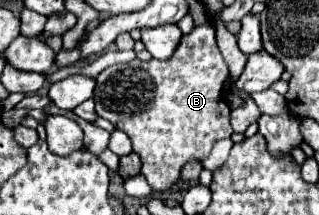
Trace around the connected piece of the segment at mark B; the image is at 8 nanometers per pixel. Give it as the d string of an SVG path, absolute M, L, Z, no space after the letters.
M206 24L206 26L194 26L192 34L186 34L182 38L170 62L158 62L158 60L142 62L134 58L132 62L126 64L108 66L98 74L92 98L96 102L98 116L112 122L116 130L128 134L132 142L132 150L140 156L142 176L148 180L154 192L162 192L172 188L172 184L180 178L180 170L186 162L204 160L210 154L214 142L232 136L230 106L222 96L222 84L228 76L230 72L216 46L214 30L210 24Z

